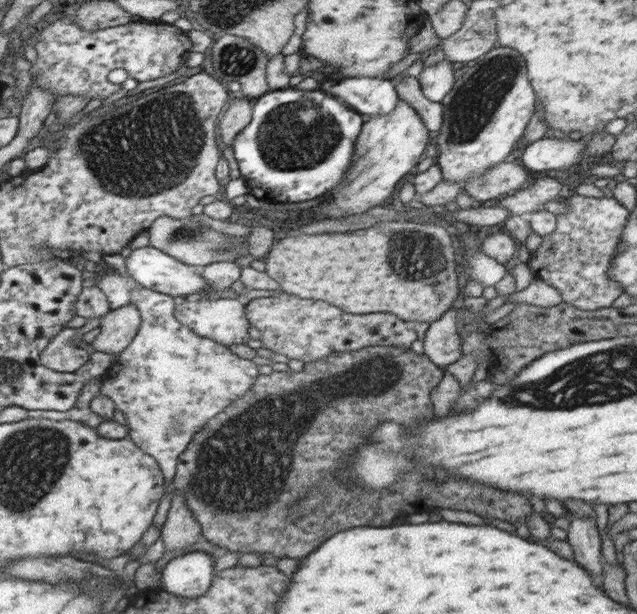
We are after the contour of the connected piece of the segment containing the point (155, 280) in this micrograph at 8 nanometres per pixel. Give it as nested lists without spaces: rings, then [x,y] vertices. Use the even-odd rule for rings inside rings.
[[[152,246],[133,250],[129,258],[125,259],[125,268],[137,284],[174,298],[197,296],[208,289],[208,282],[202,277],[200,269],[178,261]]]

